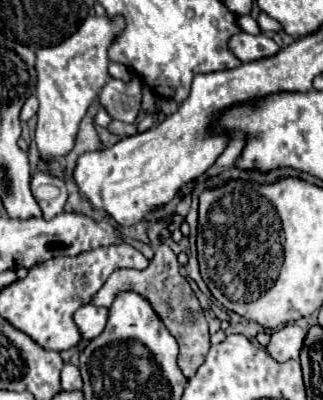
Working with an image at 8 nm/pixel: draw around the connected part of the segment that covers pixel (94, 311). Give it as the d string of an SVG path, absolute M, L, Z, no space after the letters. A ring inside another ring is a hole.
M87 304L75 312L75 324L77 324L83 340L97 338L105 328L107 318L109 318L109 308L101 308L101 306L93 306L93 304Z

